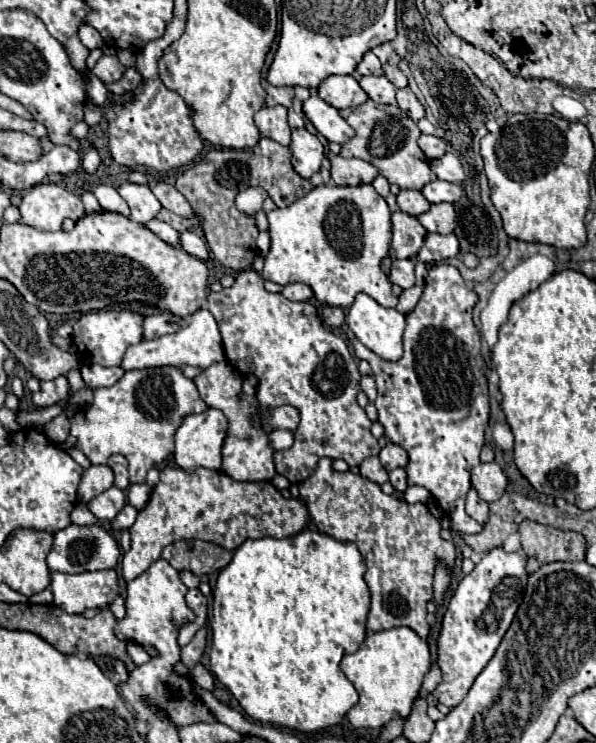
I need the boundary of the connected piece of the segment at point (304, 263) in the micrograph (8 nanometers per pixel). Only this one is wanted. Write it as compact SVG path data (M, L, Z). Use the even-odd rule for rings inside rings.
M318 185L302 199L294 201L284 209L274 209L266 213L268 217L268 233L272 239L270 253L264 259L262 277L266 281L274 281L278 285L288 283L304 283L312 289L314 299L326 305L336 305L348 309L358 293L366 293L376 299L384 307L396 307L398 297L392 295L392 285L380 263L390 255L392 233L390 233L390 209L384 197L380 197L372 185L358 187L338 187L338 185Z

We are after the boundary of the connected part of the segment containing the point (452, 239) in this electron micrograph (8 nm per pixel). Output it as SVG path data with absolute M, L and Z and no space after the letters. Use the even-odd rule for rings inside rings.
M428 233L424 239L424 245L418 253L418 261L428 263L442 263L450 257L458 255L458 239L456 235L440 235L440 233Z

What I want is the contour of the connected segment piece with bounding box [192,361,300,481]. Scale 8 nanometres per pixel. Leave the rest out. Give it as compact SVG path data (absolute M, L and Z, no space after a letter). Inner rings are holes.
M218 361L206 367L200 375L192 379L198 387L200 399L214 409L220 409L228 419L228 433L222 445L224 451L224 473L236 481L272 481L276 475L270 447L270 433L274 429L290 429L294 431L298 427L300 415L292 405L280 405L276 409L268 409L268 413L262 413L260 403L256 401L256 395L244 395L242 393L242 379L240 375L228 365L228 361ZM252 415L258 415L258 425L254 425Z

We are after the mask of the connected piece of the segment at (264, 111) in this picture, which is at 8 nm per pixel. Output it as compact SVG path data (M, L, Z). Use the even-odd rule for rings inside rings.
M264 105L256 117L256 127L260 135L274 139L280 145L290 145L290 127L286 121L286 107L268 107Z

